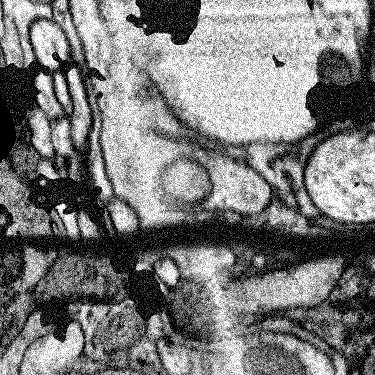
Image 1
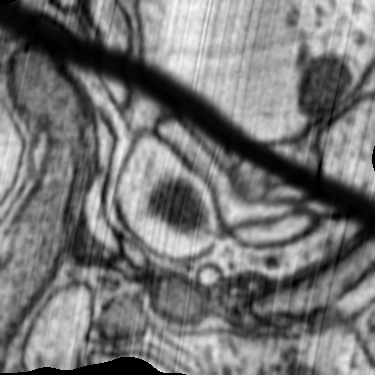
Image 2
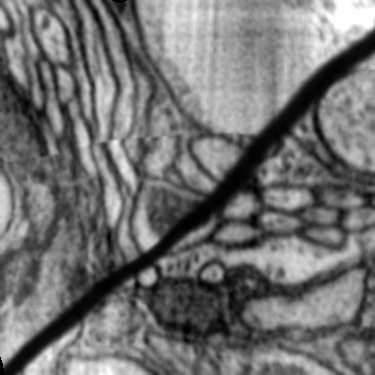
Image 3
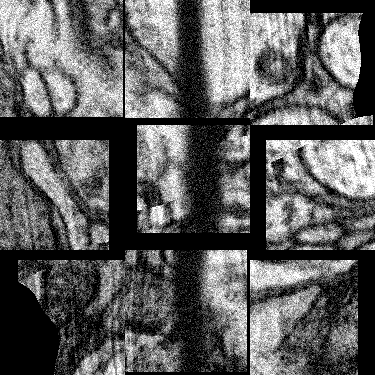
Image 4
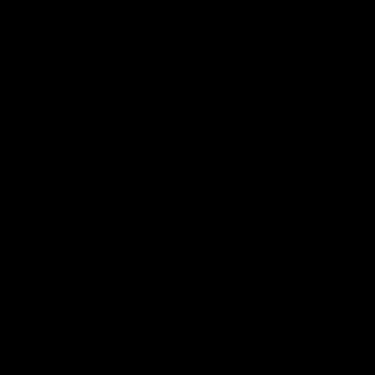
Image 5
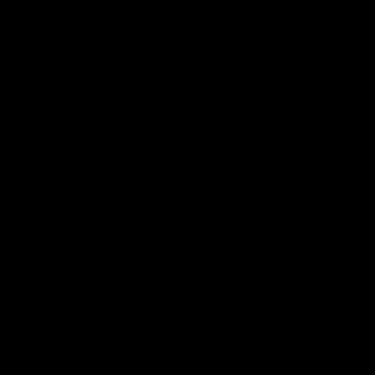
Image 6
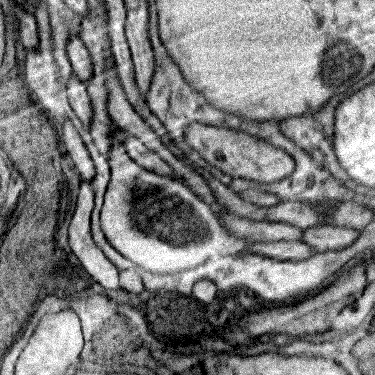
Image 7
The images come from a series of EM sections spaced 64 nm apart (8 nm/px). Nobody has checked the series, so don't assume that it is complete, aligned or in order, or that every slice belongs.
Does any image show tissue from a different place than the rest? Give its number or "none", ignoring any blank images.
none

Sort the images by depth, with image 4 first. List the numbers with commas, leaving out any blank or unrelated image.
4, 1, 3, 7, 2

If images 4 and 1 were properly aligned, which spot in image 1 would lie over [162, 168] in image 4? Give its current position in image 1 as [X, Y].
[116, 213]

